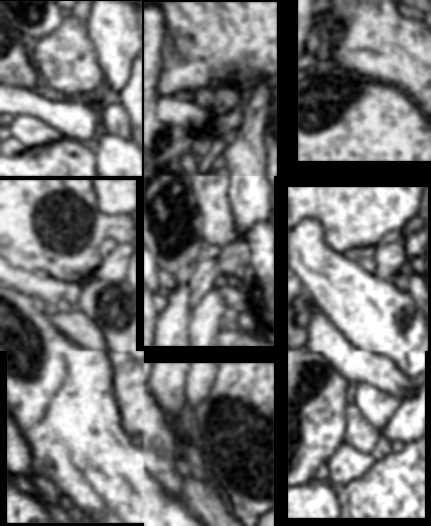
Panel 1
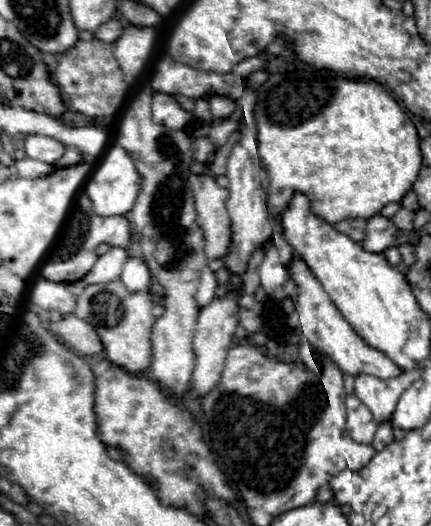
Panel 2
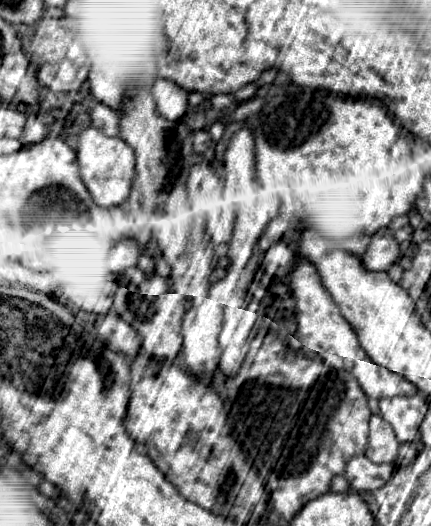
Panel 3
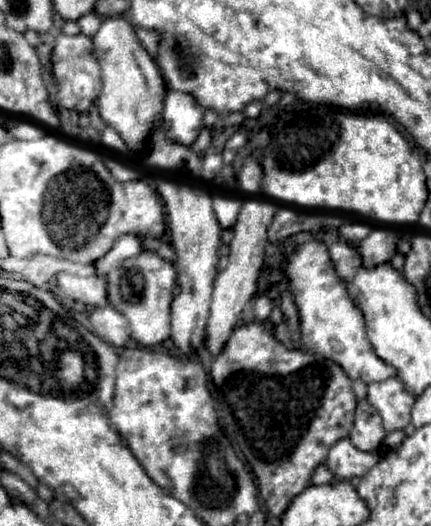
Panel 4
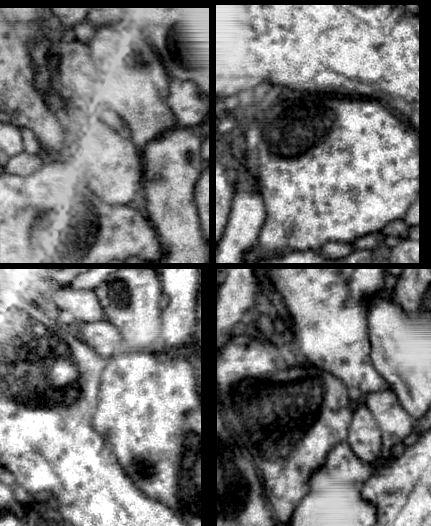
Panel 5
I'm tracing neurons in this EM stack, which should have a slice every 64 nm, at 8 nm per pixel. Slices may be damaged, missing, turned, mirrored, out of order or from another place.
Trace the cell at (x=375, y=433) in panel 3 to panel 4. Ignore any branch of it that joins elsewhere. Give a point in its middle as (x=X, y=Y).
(x=367, y=434)

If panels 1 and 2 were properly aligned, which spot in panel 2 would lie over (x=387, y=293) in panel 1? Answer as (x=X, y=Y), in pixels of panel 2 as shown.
(x=380, y=263)

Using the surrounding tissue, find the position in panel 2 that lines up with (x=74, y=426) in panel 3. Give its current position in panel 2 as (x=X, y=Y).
(x=37, y=428)

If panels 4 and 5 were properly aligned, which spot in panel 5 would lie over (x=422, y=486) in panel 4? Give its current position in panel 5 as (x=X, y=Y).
(x=423, y=496)

